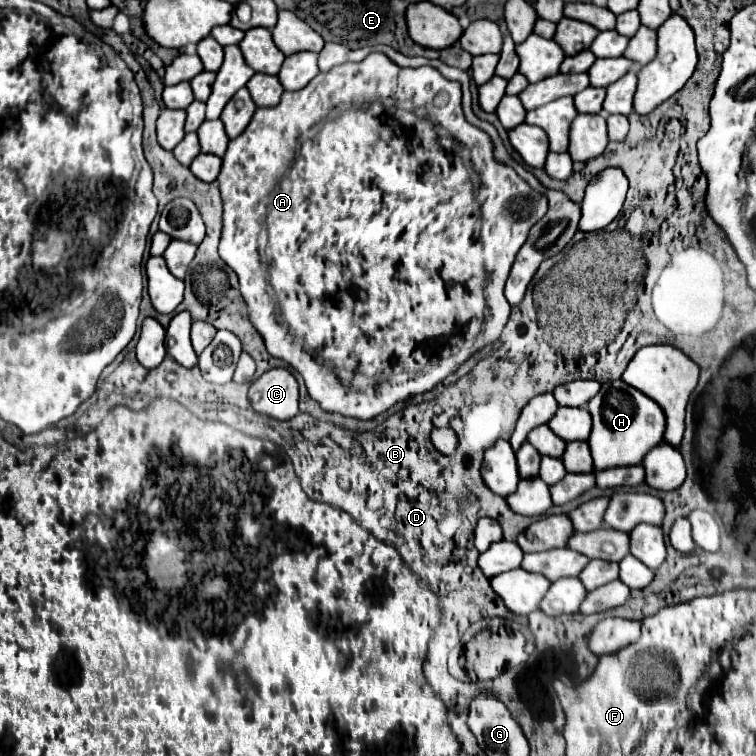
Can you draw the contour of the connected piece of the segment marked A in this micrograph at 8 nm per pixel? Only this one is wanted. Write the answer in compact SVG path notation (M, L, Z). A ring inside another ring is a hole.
M370 53L364 61L358 61L358 63L342 63L330 69L328 73L318 73L304 89L284 91L282 101L276 107L268 107L268 109L258 107L254 111L252 121L242 131L242 135L238 135L236 139L228 143L228 151L222 157L222 169L216 179L220 187L222 203L224 203L224 227L222 227L218 253L238 275L244 301L248 305L248 317L260 329L264 345L268 347L270 355L288 361L302 375L310 398L316 401L324 411L360 419L360 421L374 419L380 413L388 411L398 401L406 401L408 397L432 391L440 381L444 381L444 377L452 375L476 351L480 351L484 345L500 337L512 308L504 299L504 283L518 251L514 253L514 243L498 243L498 235L492 235L494 231L490 229L482 231L478 195L484 195L484 201L490 201L490 195L486 189L482 189L482 183L484 187L488 187L486 181L496 181L496 179L502 179L502 207L510 207L510 227L514 227L518 219L522 219L522 223L538 223L548 213L546 195L534 191L524 179L516 175L516 171L510 165L504 165L498 159L494 159L494 145L492 145L490 135L466 121L464 111L462 111L462 91L460 91L458 81L446 79L434 67L418 67L418 69L398 67L384 53ZM388 97L394 97L398 101L410 99L414 105L426 105L428 117L416 117L416 111L406 111L406 109L386 111L386 105L382 99L388 99ZM350 103L358 103L358 111L340 111L338 115L326 119L332 107L350 105ZM446 283L450 287L448 291L444 291Z

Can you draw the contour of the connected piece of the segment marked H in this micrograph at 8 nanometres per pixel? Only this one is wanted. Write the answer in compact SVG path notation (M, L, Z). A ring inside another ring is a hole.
M622 379L612 381L610 387L602 389L594 399L590 399L588 411L594 421L588 443L594 455L596 471L618 465L640 465L646 453L664 441L666 415L662 407L642 391L626 385Z

